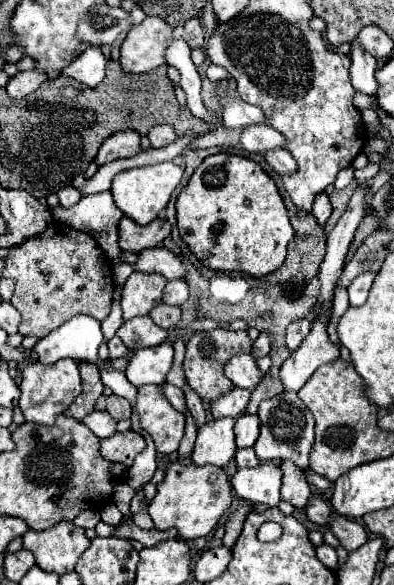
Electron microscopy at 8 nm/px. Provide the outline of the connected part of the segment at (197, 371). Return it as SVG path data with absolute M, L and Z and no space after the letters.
M217 328L217 330L209 330L209 332L195 332L189 340L187 340L187 352L185 352L185 360L183 360L183 368L185 368L185 376L187 376L187 382L189 386L193 388L193 392L205 400L205 404L211 404L213 400L217 400L219 396L227 394L229 390L233 390L233 382L225 380L225 364L237 356L237 354L247 354L251 352L251 338L247 334L247 330L239 330L239 332L233 332L233 330L223 330L223 328Z

